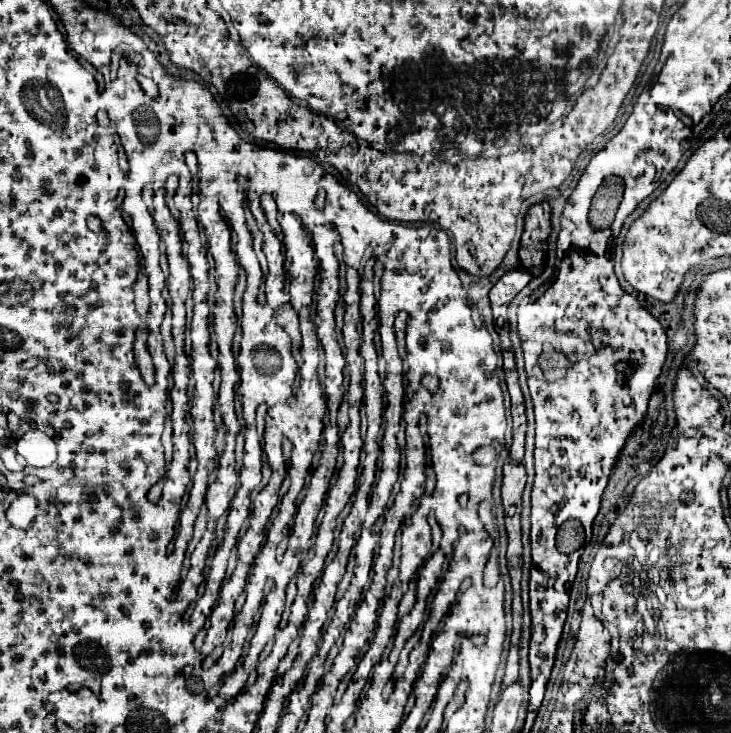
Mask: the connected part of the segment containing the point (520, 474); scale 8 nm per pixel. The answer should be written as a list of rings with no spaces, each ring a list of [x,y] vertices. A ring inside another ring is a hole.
[[[507,462],[503,468],[503,486],[501,486],[501,494],[503,494],[503,506],[509,510],[513,504],[517,504],[517,508],[521,508],[521,494],[525,488],[525,466],[517,464],[517,462]]]

